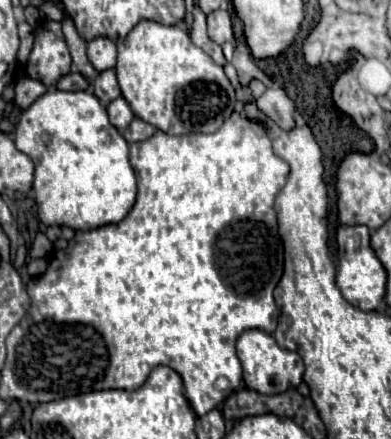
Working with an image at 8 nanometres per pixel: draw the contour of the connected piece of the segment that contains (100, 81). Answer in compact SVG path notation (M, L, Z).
M113 69L101 71L99 77L93 81L93 87L95 87L95 95L103 107L121 95L121 89L119 89L119 83L117 83Z

